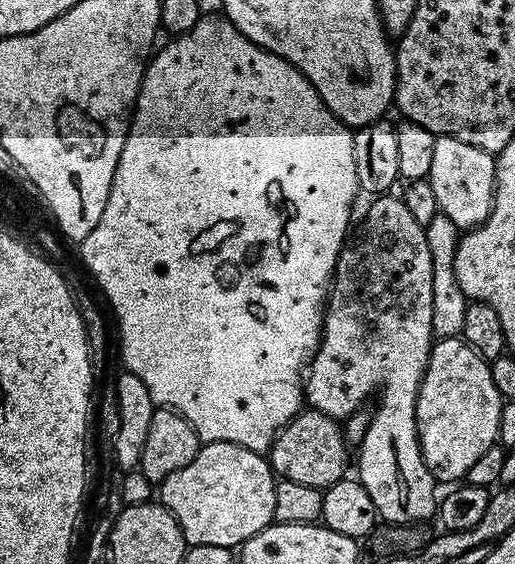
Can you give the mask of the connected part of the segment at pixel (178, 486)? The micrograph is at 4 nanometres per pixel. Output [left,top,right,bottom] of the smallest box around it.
[157,442,277,548]

